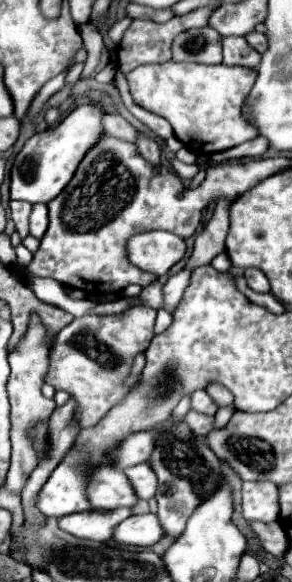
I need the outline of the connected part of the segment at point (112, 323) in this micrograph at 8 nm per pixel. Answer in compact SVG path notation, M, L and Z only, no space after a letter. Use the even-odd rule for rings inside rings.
M133 306L117 316L85 314L59 332L57 344L49 356L51 368L45 382L77 398L81 406L81 428L93 428L115 404L119 404L119 400L123 400L123 396L127 396L127 392L131 392L131 388L125 386L125 378L131 374L133 358L145 352L155 336L155 316L157 312L151 308Z

